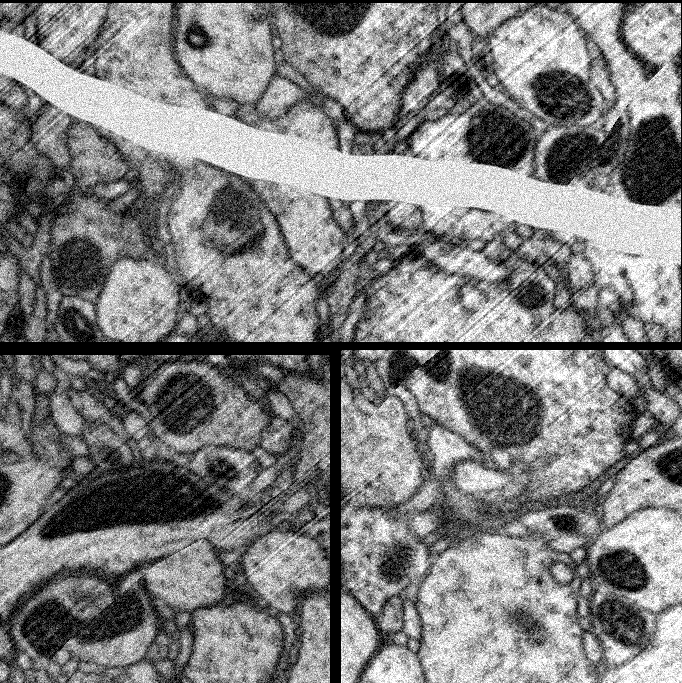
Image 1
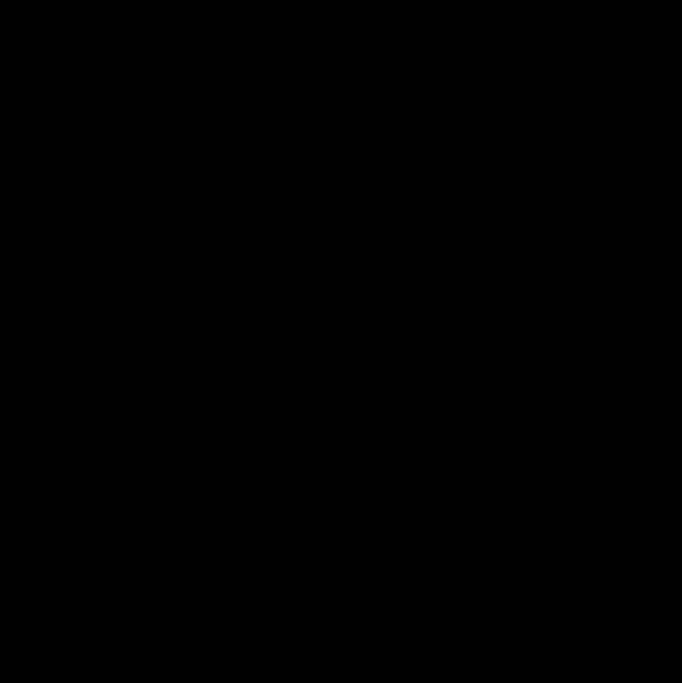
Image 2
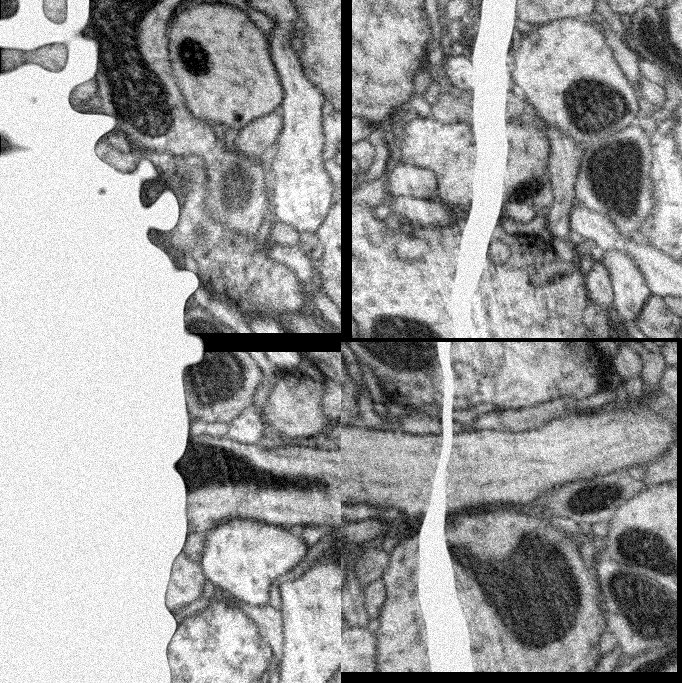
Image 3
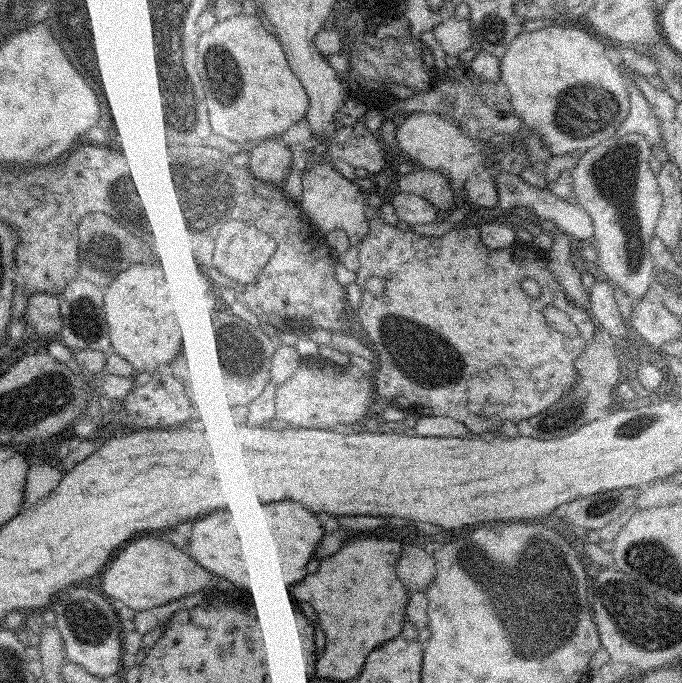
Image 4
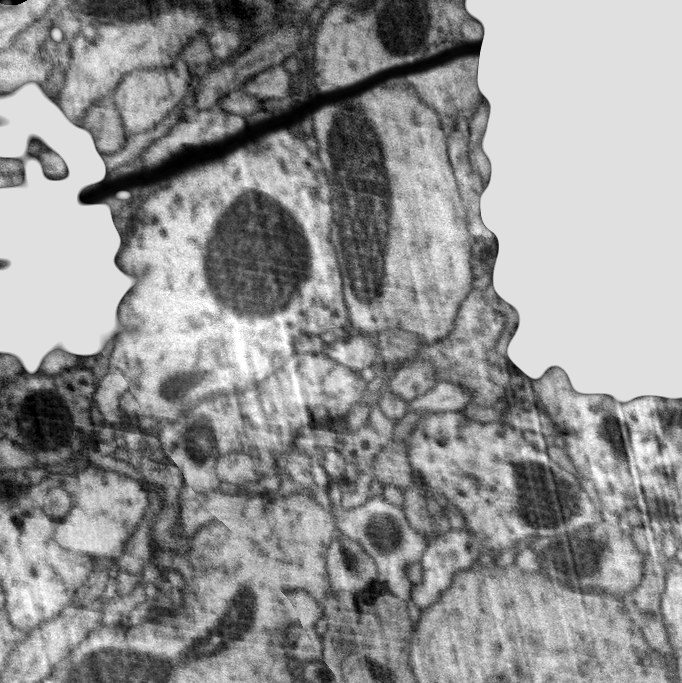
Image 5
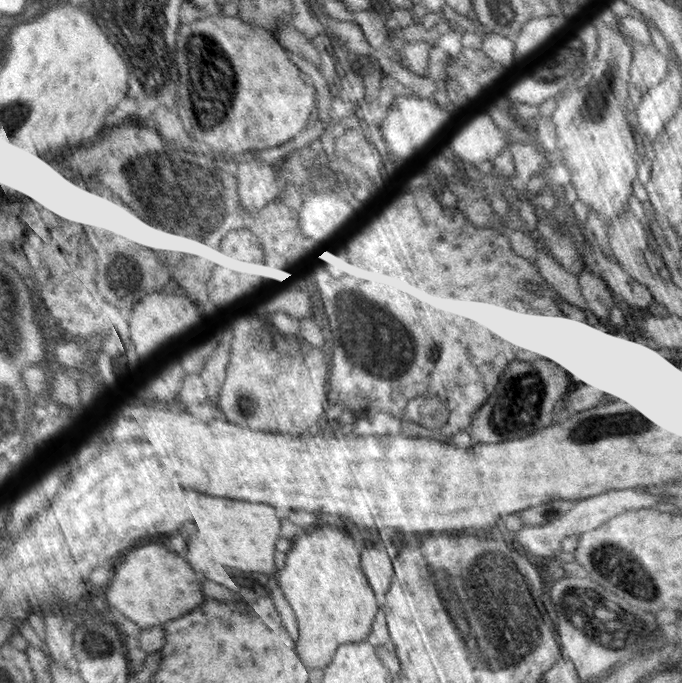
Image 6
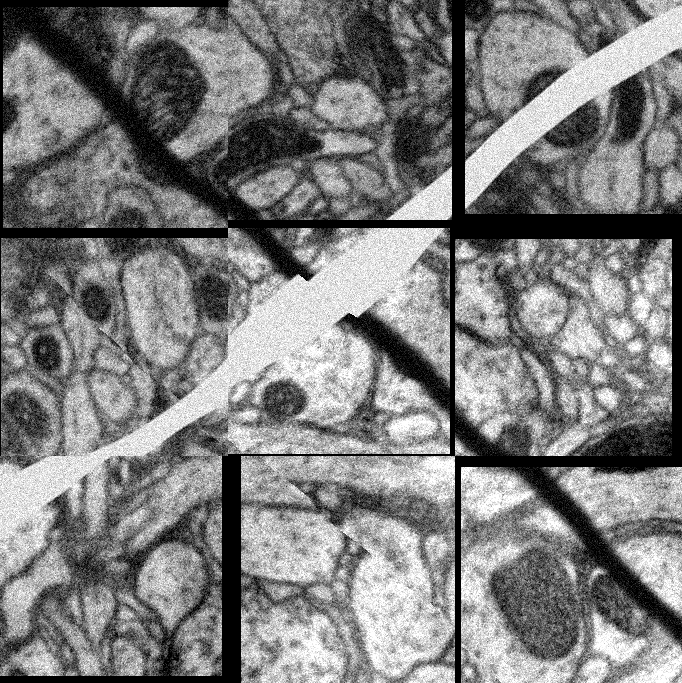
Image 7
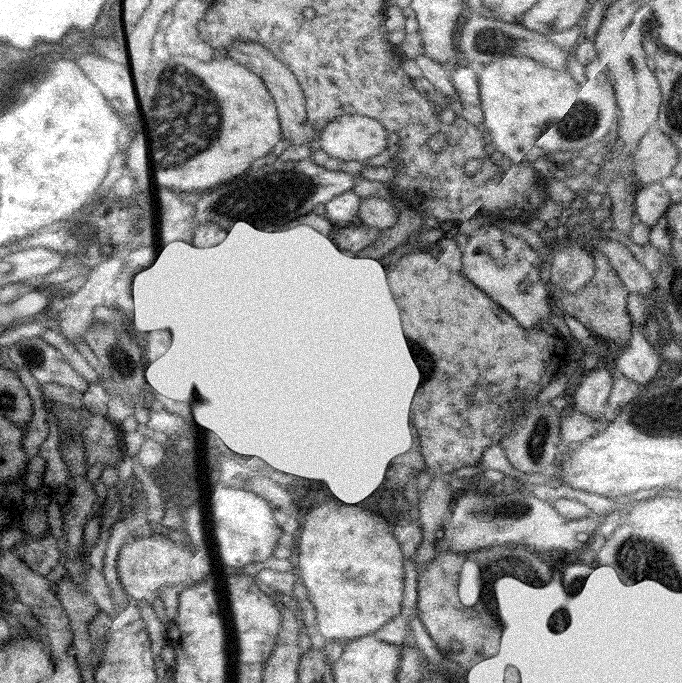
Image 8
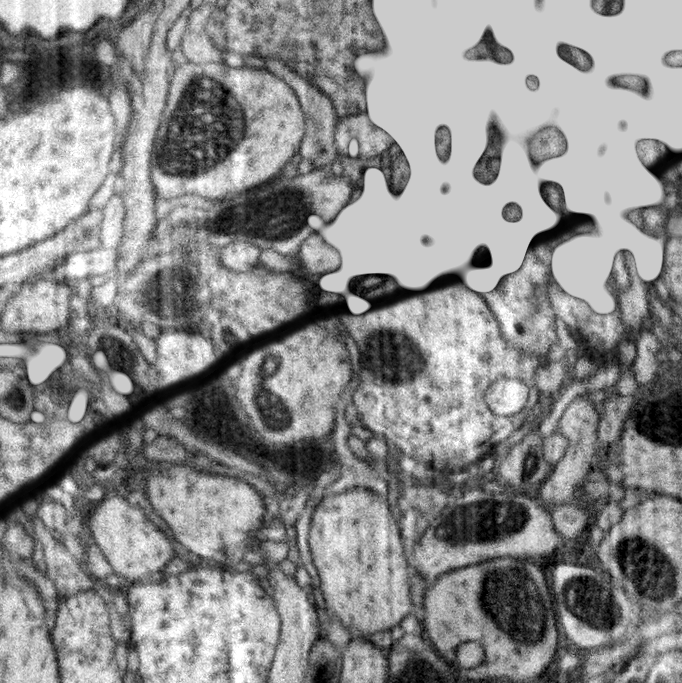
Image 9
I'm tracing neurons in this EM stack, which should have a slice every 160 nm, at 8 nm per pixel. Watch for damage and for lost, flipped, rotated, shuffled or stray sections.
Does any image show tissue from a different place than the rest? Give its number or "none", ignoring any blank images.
5

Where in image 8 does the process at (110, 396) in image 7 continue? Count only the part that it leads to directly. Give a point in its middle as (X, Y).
(35, 355)

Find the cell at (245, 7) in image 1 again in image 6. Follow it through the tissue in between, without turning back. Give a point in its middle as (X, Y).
(245, 92)

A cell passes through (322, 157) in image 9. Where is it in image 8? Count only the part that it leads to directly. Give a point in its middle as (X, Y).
(281, 82)

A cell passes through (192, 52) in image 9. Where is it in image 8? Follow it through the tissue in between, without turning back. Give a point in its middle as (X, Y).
(182, 38)

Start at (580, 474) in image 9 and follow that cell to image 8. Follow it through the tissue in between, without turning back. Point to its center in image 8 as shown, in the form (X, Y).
(591, 397)

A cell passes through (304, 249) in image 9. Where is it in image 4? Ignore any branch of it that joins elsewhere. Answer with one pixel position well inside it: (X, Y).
(331, 202)

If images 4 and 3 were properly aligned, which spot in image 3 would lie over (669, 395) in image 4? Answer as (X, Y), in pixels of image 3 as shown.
(648, 389)

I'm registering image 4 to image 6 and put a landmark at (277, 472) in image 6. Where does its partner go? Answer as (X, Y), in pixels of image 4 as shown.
(320, 473)

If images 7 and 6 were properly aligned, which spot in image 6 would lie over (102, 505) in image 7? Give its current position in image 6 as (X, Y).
(58, 480)

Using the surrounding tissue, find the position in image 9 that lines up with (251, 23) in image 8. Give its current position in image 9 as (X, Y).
(271, 19)

